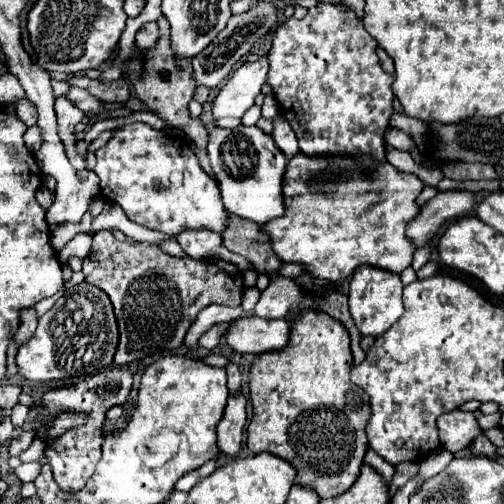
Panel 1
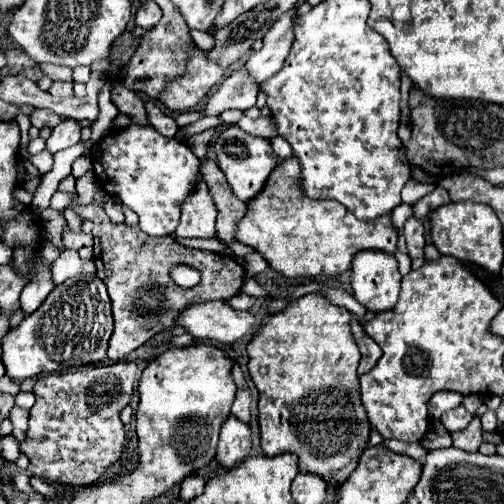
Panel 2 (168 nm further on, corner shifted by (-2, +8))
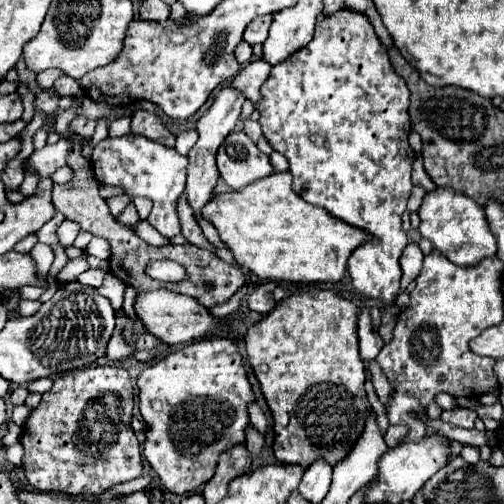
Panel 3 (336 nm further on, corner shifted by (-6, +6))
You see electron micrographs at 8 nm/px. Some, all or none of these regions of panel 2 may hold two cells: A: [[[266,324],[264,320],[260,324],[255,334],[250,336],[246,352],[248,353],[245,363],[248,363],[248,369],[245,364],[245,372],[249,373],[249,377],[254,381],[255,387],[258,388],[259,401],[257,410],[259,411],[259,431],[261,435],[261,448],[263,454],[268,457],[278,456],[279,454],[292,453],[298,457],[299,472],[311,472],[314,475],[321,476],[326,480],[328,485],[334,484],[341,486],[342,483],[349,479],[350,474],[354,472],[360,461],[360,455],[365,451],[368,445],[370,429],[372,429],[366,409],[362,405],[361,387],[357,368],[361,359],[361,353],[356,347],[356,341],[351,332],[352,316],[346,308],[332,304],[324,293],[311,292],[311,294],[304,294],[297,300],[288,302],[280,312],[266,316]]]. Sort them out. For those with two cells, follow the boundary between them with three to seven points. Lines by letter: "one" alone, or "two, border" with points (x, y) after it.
A: one

